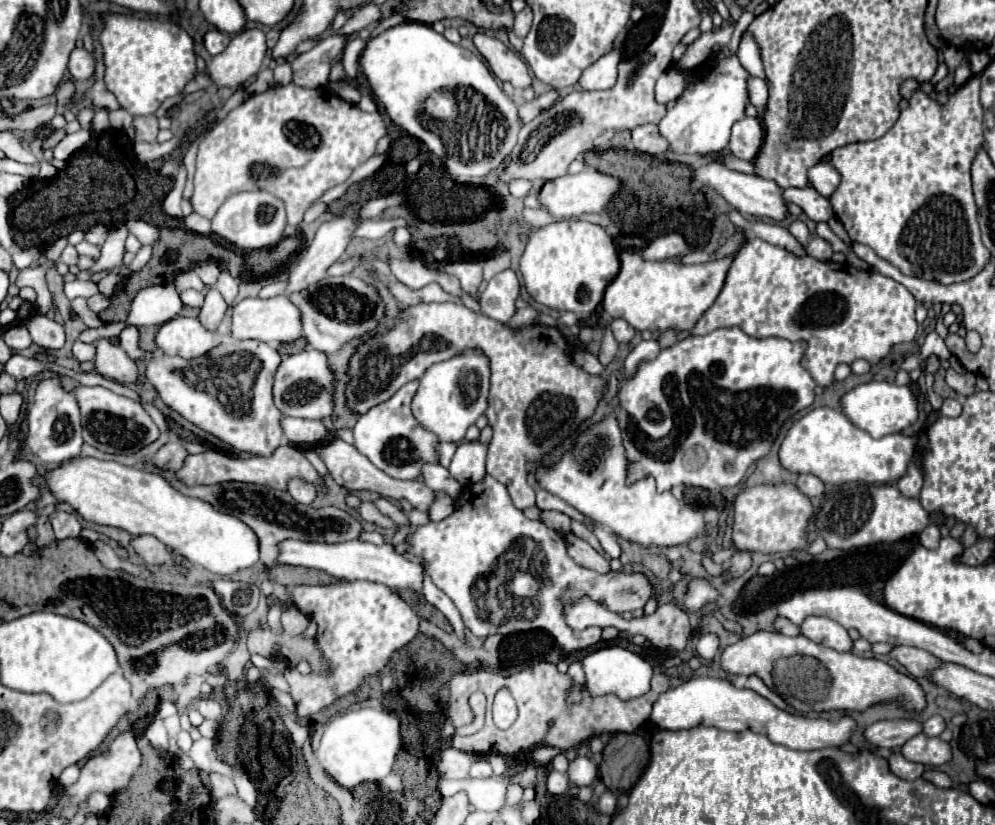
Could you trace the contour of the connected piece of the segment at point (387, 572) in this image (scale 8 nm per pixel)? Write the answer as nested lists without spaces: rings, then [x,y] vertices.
[[[284,540],[280,544],[280,564],[292,564],[292,566],[304,566],[322,570],[334,578],[348,578],[348,580],[370,580],[386,584],[394,590],[422,590],[424,580],[424,566],[418,562],[408,560],[406,556],[398,554],[394,550],[392,542],[384,542],[382,546],[376,546],[372,542],[362,540],[350,540],[340,544],[320,544],[320,542],[300,542],[300,540]]]

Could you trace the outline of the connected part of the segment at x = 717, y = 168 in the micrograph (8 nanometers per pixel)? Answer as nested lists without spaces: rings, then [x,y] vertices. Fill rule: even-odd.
[[[716,162],[696,168],[694,180],[702,186],[710,186],[716,192],[720,192],[742,214],[750,214],[750,216],[758,216],[758,218],[772,218],[776,222],[782,222],[784,218],[790,216],[788,202],[782,196],[782,188],[778,188],[778,184],[774,184],[774,180],[766,180],[762,176],[752,176],[752,174],[744,174],[744,172],[736,172],[736,170],[728,170],[724,164],[716,164]]]

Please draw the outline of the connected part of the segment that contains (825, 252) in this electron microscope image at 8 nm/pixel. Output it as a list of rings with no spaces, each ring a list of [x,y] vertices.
[[[816,236],[816,238],[812,238],[812,240],[808,242],[806,254],[812,256],[812,258],[816,258],[816,260],[830,260],[832,248],[830,248],[830,244],[828,244],[826,240],[822,240],[822,238]]]

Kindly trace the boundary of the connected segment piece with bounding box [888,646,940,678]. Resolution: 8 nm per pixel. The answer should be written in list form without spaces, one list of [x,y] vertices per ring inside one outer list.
[[[896,646],[890,650],[888,654],[890,658],[898,660],[910,676],[914,678],[920,678],[920,676],[926,676],[934,666],[938,666],[938,658],[928,654],[926,650],[920,650],[920,648],[912,648],[912,646]]]

